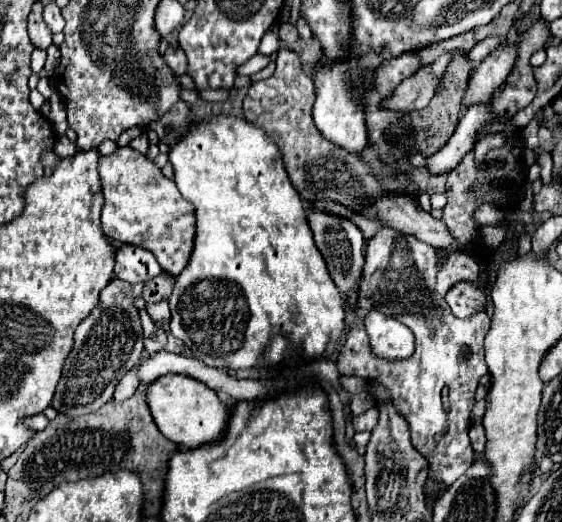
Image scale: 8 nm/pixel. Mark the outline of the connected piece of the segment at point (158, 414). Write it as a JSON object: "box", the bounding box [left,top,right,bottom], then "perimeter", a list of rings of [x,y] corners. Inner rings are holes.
{"box":[147,376,231,450],"perimeter":[[[165,376],[147,390],[147,404],[151,408],[153,420],[165,438],[175,442],[179,448],[195,450],[201,446],[217,444],[225,438],[231,418],[231,406],[225,404],[209,386],[185,378],[185,376]]]}

